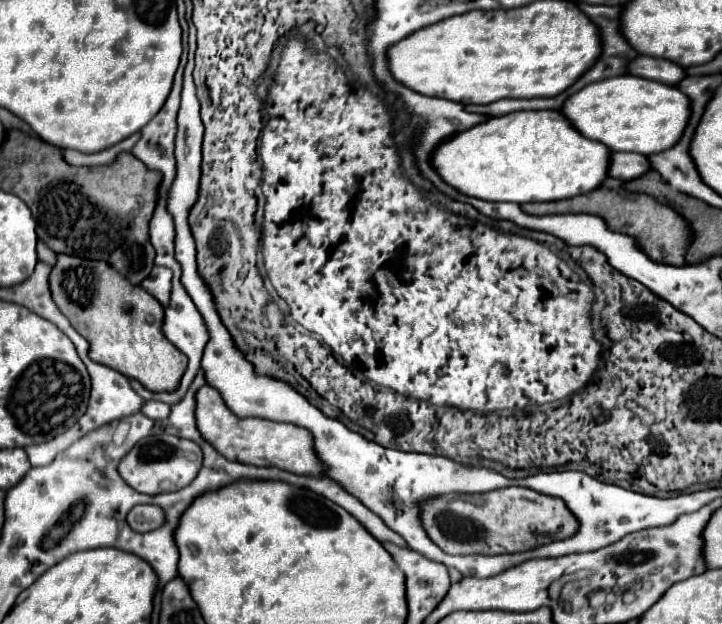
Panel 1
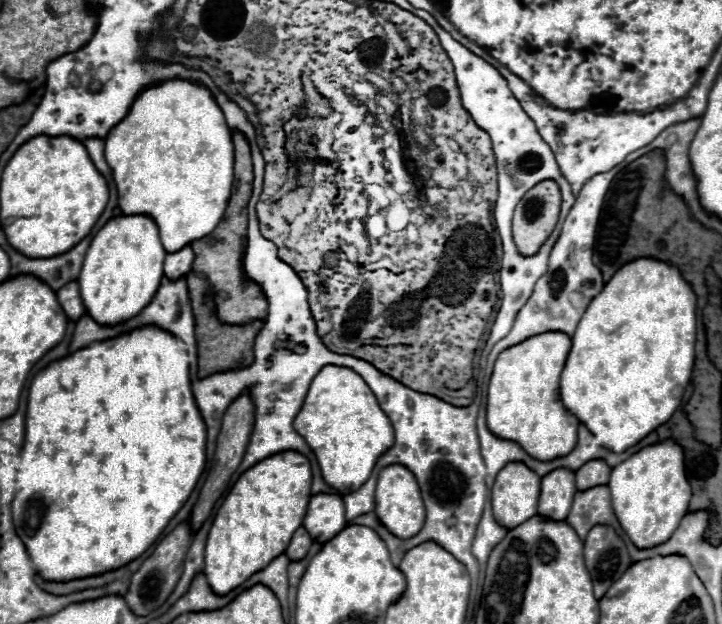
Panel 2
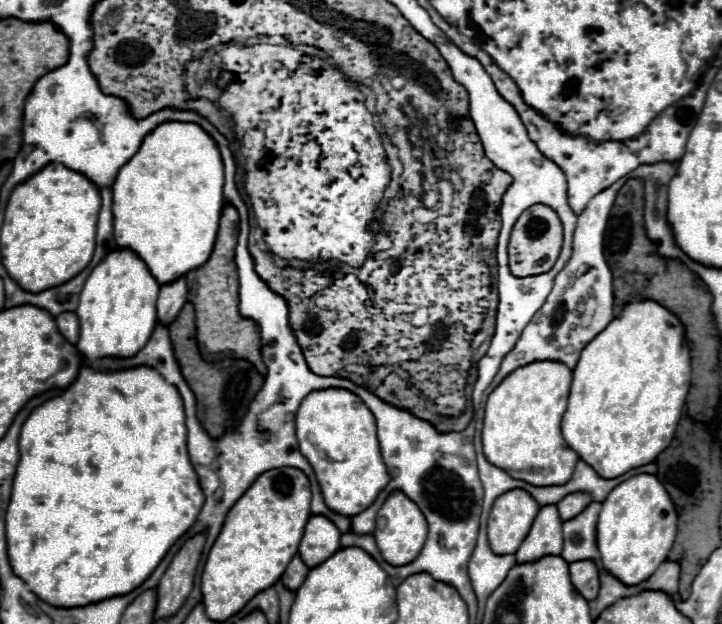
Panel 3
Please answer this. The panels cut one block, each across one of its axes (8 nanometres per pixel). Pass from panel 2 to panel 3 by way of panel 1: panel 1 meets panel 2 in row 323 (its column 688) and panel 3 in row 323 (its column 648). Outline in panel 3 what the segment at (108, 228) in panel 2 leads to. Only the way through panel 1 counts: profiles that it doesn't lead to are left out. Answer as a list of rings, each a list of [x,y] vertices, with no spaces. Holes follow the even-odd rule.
[[[120,248],[104,256],[94,272],[90,272],[80,294],[80,304],[76,308],[80,340],[76,348],[90,360],[104,356],[134,356],[146,346],[154,330],[158,288],[158,280],[136,252]]]

